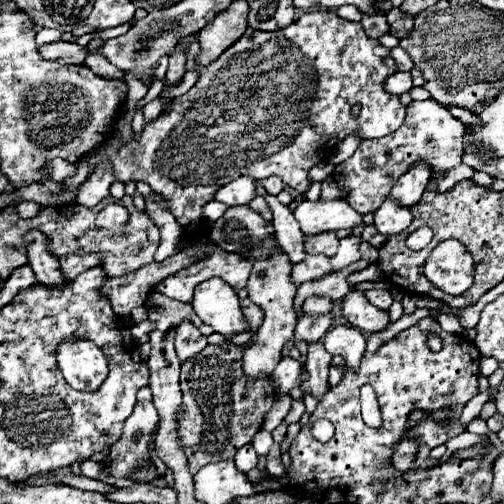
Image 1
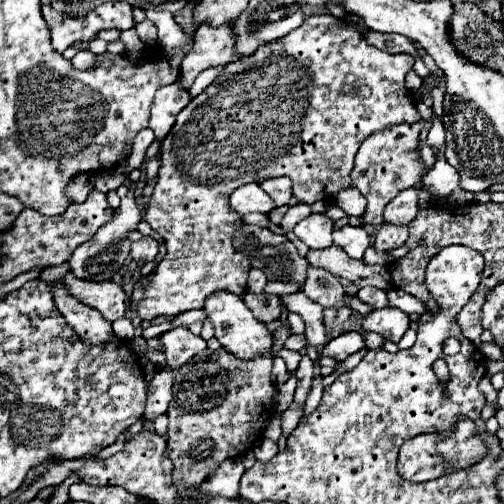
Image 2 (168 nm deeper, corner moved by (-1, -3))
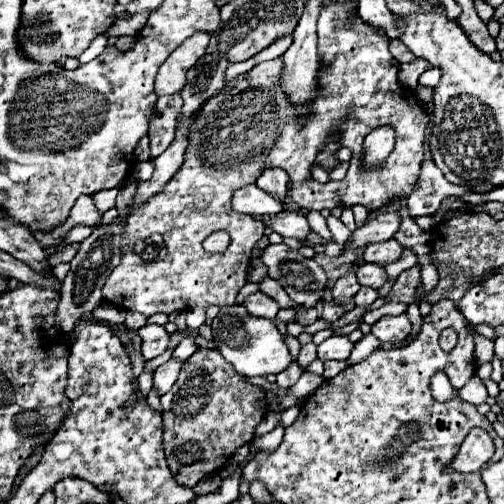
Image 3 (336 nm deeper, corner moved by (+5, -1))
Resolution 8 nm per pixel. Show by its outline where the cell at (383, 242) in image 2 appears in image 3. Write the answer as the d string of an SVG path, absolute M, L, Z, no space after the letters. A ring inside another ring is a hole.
M388 239L388 241L380 241L380 243L370 243L364 249L364 261L386 265L386 263L396 261L402 255L402 251L404 251L404 247L396 239Z

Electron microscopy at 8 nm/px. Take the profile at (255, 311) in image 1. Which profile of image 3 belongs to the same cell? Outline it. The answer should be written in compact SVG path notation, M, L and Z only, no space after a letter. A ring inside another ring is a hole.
M254 293L254 295L248 295L244 299L244 307L250 315L254 317L264 317L264 319L270 319L274 321L276 319L276 313L278 313L278 303L274 299L270 299L268 295L264 293Z

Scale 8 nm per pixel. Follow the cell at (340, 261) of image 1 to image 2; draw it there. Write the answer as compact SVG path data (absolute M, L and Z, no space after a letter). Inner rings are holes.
M344 225L342 229L334 229L334 243L344 249L352 259L362 259L364 251L370 245L370 237L362 227L352 227L352 225Z

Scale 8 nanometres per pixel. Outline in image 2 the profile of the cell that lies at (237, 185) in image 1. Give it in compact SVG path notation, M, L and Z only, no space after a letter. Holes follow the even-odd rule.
M248 183L248 185L238 187L238 189L230 195L230 207L232 207L234 211L238 211L240 215L246 215L246 213L250 213L250 211L270 213L276 205L272 203L270 195L260 189L260 185Z

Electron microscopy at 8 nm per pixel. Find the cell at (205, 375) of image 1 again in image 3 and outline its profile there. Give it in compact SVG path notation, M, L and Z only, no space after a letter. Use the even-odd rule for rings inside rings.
M198 349L182 363L172 391L162 395L164 453L174 479L194 487L202 477L228 465L234 451L254 437L256 425L266 415L266 393L238 375L218 349Z

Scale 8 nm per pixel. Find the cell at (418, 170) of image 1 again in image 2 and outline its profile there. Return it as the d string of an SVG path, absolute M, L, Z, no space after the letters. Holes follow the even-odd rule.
M404 189L396 199L388 203L384 209L384 223L390 225L408 225L416 213L418 213L418 191L416 189Z

